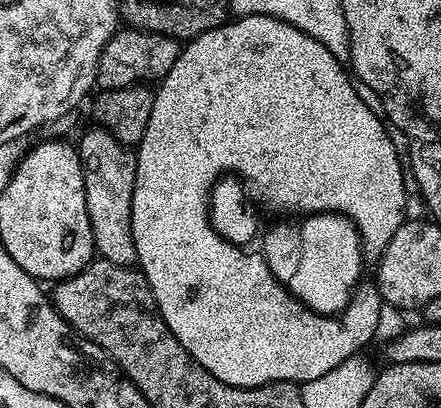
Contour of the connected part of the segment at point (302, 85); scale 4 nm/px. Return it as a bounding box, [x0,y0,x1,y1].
[133,16,408,386]

